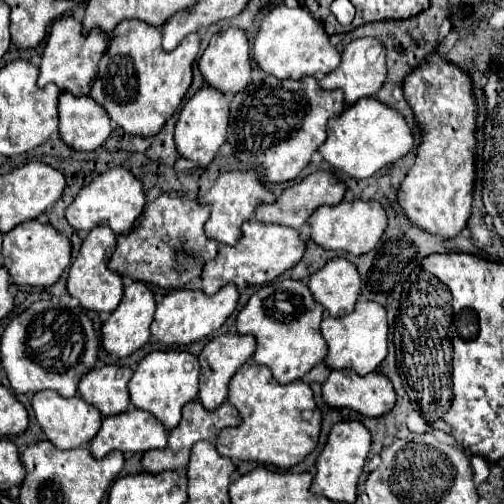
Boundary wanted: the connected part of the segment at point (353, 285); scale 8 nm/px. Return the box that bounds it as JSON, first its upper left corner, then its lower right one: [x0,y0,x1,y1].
[308,257,360,317]

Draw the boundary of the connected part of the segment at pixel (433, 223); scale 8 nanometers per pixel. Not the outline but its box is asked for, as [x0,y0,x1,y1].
[398,53,474,239]

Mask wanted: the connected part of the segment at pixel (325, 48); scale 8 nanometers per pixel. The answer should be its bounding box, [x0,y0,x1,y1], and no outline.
[252,5,340,79]

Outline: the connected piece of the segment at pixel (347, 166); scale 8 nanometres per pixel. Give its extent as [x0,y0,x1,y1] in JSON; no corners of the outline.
[318,97,414,179]

